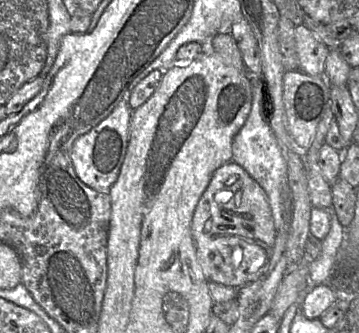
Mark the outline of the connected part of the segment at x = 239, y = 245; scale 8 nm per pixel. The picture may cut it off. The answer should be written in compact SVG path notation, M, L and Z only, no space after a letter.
M234 161L214 171L195 208L191 232L207 280L236 289L256 281L266 271L277 235L266 193Z

